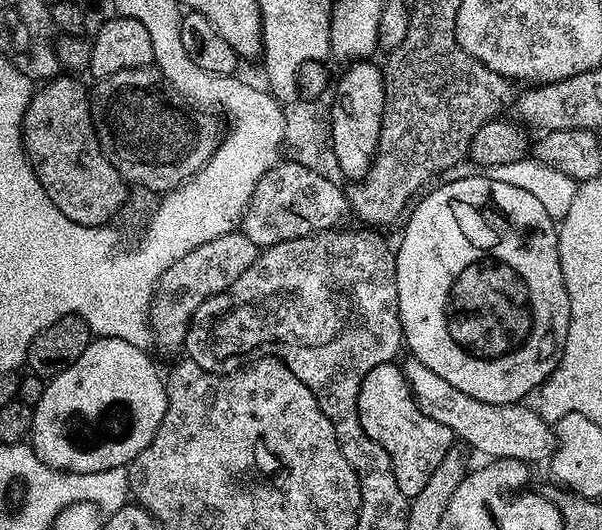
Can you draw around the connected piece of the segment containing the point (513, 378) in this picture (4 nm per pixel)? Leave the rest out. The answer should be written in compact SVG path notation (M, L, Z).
M488 175L456 179L447 185L439 184L437 188L431 188L409 210L405 218L405 221L407 220L406 230L402 233L402 242L399 243L398 249L396 245L394 270L396 271L398 310L405 348L407 350L410 348L409 356L413 360L424 363L428 371L436 371L436 375L440 375L440 379L445 379L447 383L452 383L456 391L464 391L464 395L472 395L472 399L480 399L480 403L517 405L525 402L527 400L525 397L530 392L533 394L552 375L552 371L558 365L558 360L562 358L564 343L568 339L570 300L568 291L564 287L564 275L560 271L555 218L550 217L548 211L544 211L542 204L529 191L524 191L520 187L512 187L512 183L500 183Z

